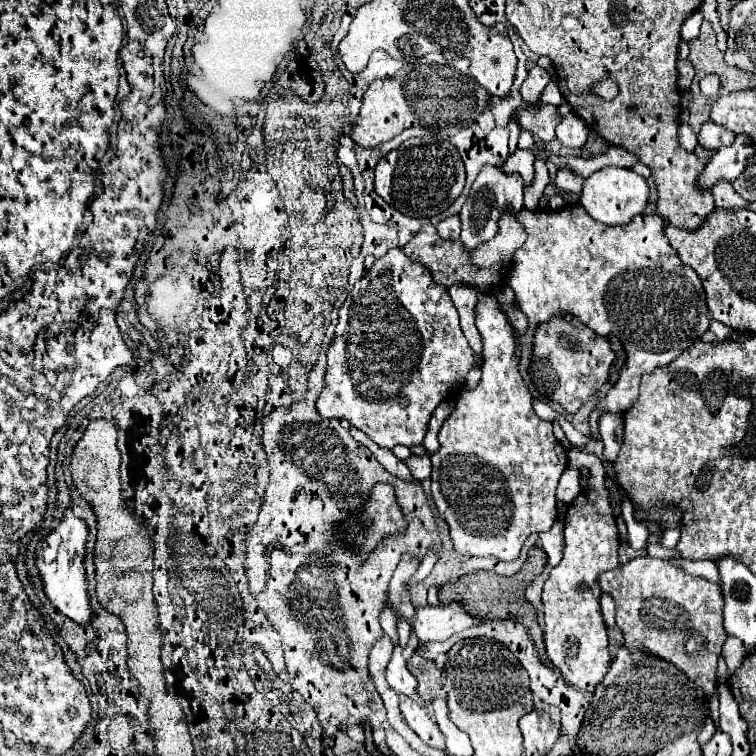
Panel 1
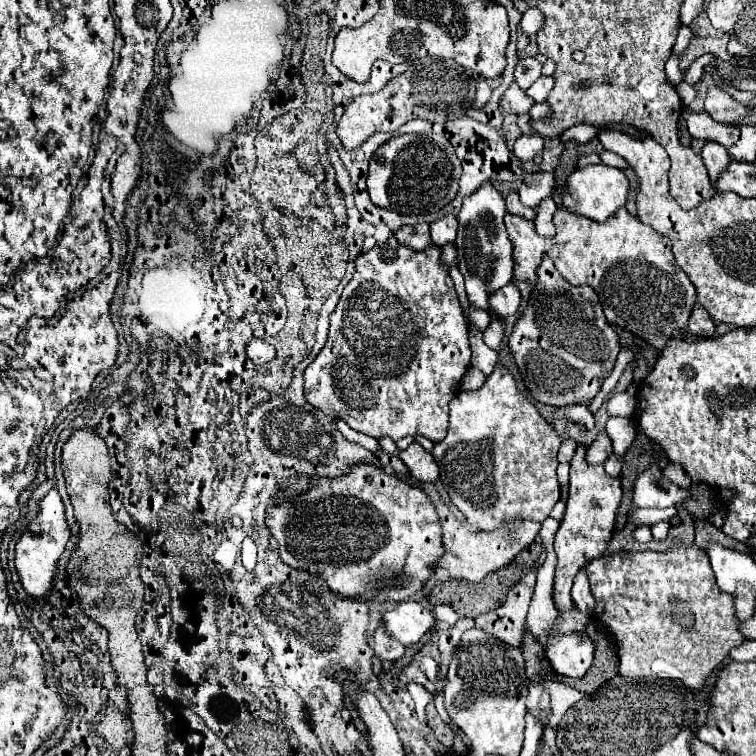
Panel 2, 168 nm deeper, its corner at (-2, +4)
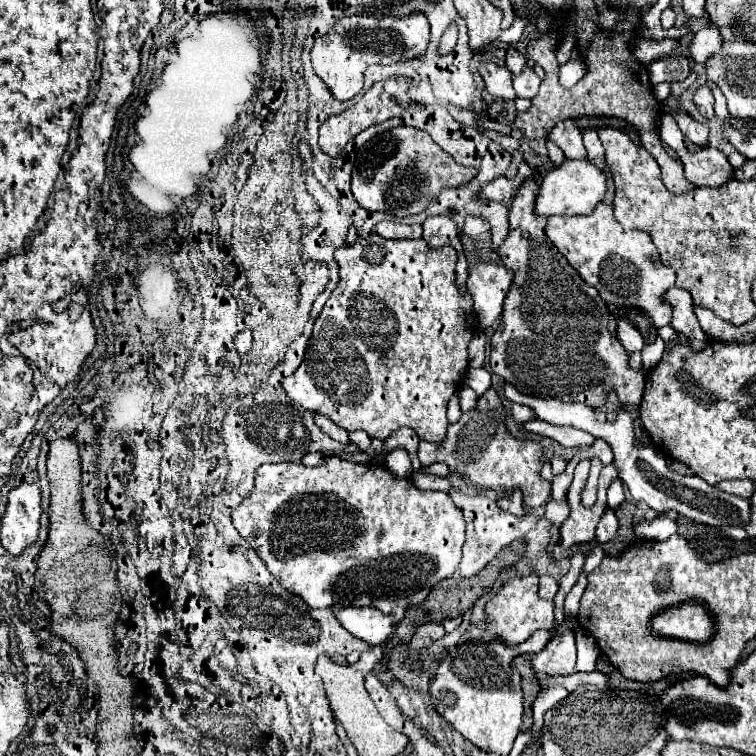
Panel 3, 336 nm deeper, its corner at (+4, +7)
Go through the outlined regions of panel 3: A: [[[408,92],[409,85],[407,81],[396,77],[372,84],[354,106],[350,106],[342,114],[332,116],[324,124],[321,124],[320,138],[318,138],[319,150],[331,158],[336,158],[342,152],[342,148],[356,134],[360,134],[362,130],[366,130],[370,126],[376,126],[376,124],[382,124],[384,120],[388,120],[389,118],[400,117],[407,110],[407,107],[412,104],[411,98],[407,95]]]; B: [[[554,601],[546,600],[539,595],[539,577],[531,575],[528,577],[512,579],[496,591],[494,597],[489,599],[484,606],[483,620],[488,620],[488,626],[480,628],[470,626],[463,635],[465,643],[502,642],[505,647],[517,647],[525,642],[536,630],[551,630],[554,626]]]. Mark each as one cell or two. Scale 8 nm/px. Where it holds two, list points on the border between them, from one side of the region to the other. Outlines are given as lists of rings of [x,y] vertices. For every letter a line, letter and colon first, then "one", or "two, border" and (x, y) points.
A: one
B: one

